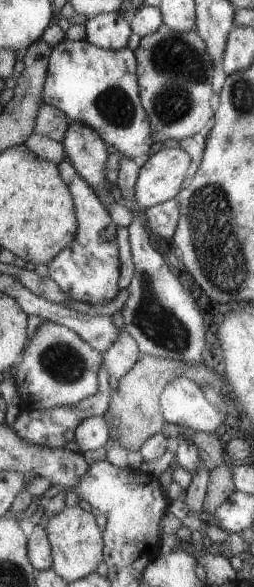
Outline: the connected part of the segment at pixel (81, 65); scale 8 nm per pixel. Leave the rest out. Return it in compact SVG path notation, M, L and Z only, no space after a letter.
M65 37L52 47L48 55L47 77L43 84L45 104L60 109L71 122L84 123L109 145L111 150L119 152L125 158L144 162L151 153L152 127L142 106L137 77L138 61L135 52L125 46L122 50L111 51L90 44L87 40L72 41Z

